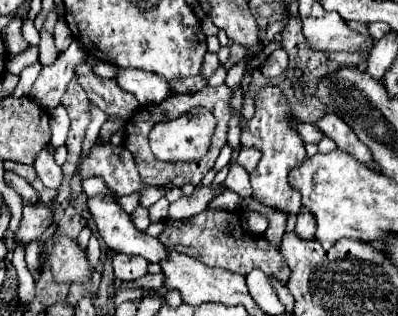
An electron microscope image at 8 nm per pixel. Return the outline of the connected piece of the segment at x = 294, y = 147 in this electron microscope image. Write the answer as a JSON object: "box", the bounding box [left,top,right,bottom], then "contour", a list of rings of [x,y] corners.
{"box":[241,87,305,217],"contour":[[[277,87],[263,89],[255,101],[255,115],[249,121],[241,121],[241,147],[255,147],[263,153],[259,165],[251,171],[253,197],[263,205],[285,213],[287,217],[299,215],[299,193],[295,193],[289,187],[287,175],[289,169],[293,169],[299,161],[305,159],[305,145],[301,137],[295,133],[295,125],[291,125],[289,105]]]}

